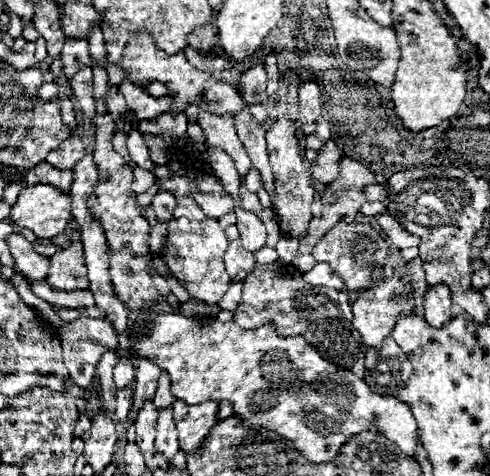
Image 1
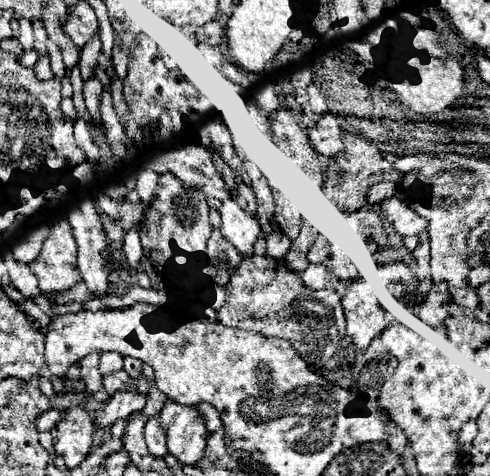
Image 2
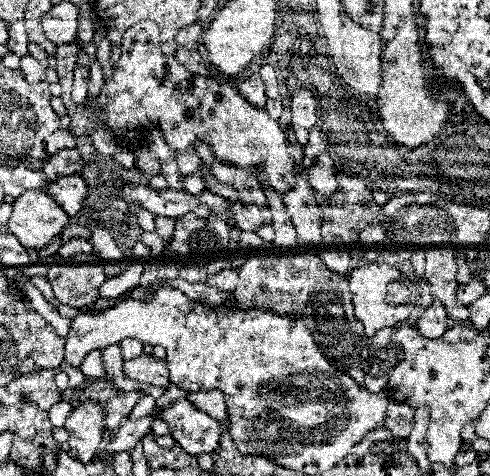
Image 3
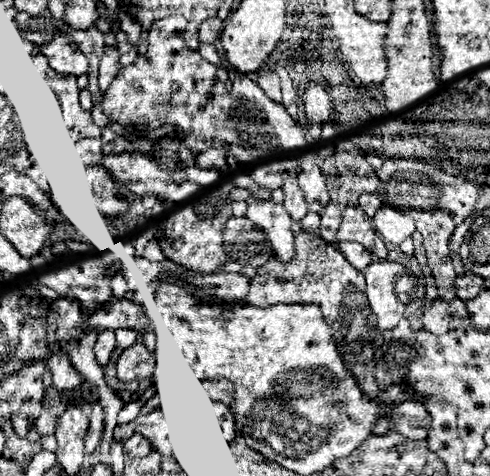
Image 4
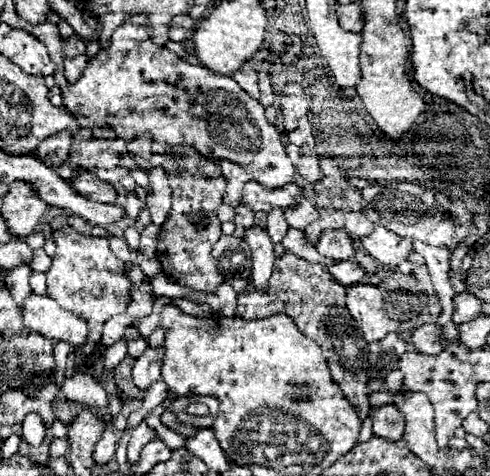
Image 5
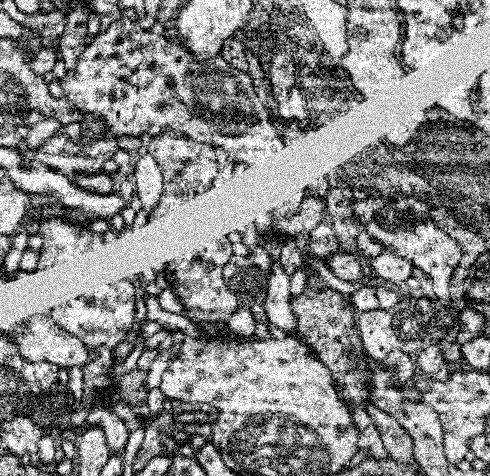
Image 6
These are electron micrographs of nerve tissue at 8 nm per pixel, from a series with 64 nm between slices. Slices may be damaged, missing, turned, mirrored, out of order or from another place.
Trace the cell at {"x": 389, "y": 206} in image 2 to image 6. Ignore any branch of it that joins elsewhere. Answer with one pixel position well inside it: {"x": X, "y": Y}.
{"x": 390, "y": 267}

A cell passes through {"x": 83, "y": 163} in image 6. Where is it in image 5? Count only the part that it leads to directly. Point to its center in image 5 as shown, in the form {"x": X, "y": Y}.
{"x": 109, "y": 159}

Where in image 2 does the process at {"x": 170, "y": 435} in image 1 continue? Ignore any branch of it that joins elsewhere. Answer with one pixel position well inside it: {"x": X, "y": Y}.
{"x": 156, "y": 443}

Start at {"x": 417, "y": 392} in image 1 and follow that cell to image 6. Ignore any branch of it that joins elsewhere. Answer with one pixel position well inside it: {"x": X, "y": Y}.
{"x": 464, "y": 401}

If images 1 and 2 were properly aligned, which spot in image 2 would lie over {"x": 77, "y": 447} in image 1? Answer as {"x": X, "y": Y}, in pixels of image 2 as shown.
{"x": 50, "y": 441}

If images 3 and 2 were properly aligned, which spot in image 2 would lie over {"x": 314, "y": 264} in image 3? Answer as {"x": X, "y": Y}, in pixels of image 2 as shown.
{"x": 305, "y": 285}

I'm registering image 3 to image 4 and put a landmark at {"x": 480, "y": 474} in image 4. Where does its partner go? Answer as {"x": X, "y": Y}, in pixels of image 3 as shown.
{"x": 455, "y": 471}

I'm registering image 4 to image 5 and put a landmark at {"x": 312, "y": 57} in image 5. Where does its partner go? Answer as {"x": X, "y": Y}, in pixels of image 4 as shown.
{"x": 327, "y": 49}

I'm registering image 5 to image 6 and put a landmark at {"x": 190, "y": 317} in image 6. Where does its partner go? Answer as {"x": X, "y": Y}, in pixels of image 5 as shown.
{"x": 181, "y": 301}

